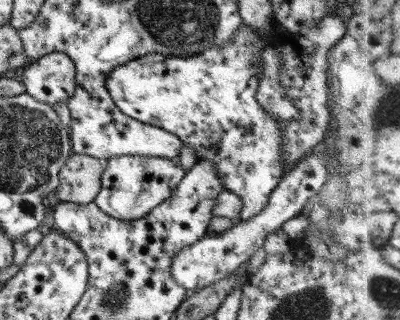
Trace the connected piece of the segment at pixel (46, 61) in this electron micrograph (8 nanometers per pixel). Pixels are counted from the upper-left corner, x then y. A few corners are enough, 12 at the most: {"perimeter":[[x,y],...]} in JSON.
{"perimeter":[[54,51],[17,75],[24,93],[50,107],[66,104],[75,67]]}

